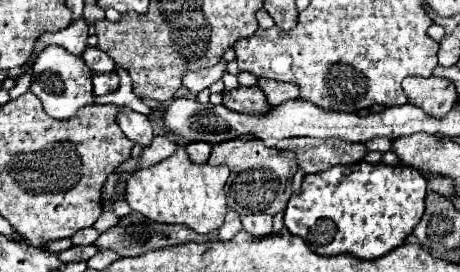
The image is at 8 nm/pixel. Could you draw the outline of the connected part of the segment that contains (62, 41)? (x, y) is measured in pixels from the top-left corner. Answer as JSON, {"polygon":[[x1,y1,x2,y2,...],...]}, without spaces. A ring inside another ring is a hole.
{"polygon":[[80,16,76,22,72,22,68,28,60,30,60,32,52,32,52,34,44,34,38,42,36,42,36,50,32,54,32,60,36,60,36,56,48,46,48,44,58,44,62,48,66,48,68,52,72,52,74,56,82,56,86,50,86,38,88,38,88,24,84,20,84,16]]}

